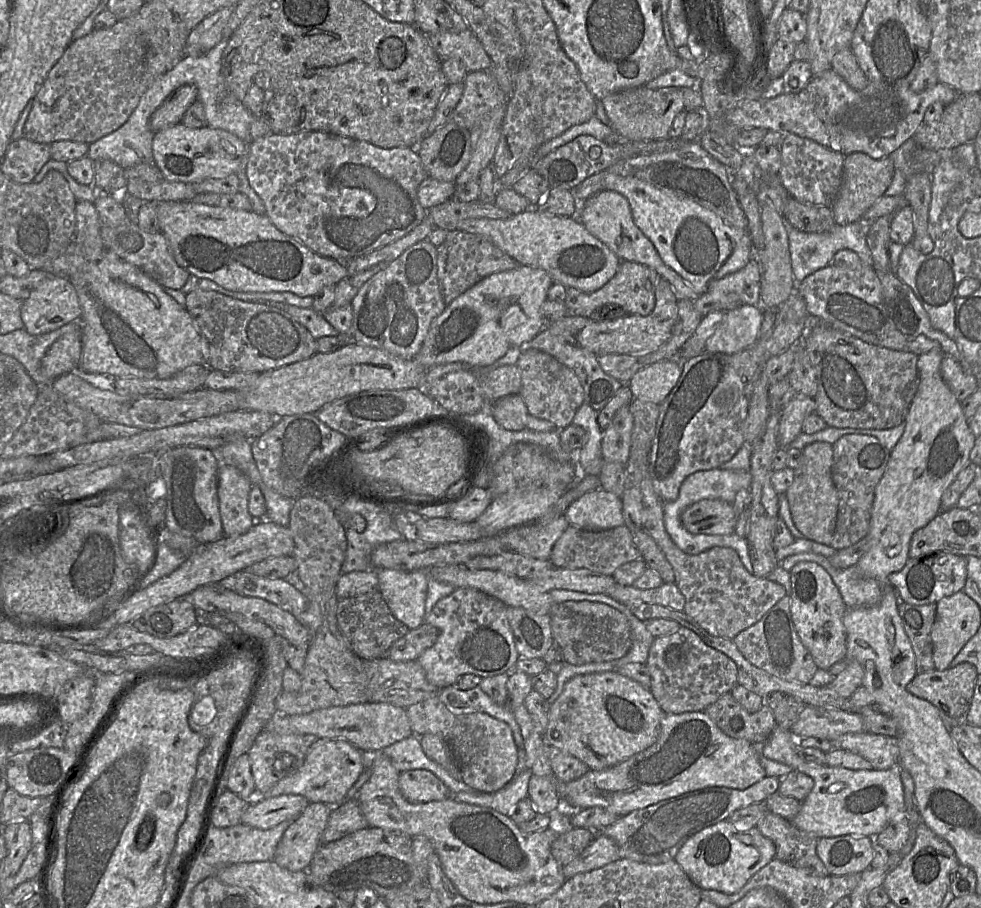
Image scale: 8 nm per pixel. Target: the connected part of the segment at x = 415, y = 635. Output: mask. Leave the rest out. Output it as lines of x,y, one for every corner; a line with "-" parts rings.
424,622
393,643
386,657
397,662
417,660
426,649
435,644
438,636
438,628

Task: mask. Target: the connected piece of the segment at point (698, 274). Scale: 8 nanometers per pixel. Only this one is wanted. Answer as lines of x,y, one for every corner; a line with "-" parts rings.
604,170
586,178
572,192
575,200
583,204
603,190
618,192
628,200
635,225
653,243
663,262
677,272
696,295
706,292
710,282
742,269
754,258
748,231
732,227
713,211
692,200
667,194
633,174
618,175

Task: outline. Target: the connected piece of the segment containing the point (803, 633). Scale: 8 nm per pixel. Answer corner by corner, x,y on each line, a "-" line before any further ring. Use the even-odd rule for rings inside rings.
801,561
793,566
789,574
791,582
791,592
789,595
791,598
790,611
796,632
817,667
828,671
832,665
844,660
846,656
846,630
843,624
843,617
847,607
831,576
819,564
813,561

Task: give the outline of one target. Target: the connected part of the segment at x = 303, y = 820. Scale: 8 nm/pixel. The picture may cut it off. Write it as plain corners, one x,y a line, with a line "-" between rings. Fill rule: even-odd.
310,802
295,818
279,841
273,861
290,871
307,870
322,836
332,807
322,802

